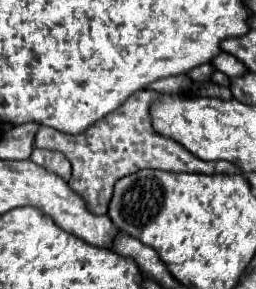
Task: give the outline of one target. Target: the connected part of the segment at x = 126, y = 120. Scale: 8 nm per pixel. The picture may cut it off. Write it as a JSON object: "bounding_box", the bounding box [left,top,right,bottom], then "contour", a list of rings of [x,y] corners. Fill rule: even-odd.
{"bounding_box":[36,90,238,214],"contour":[[[154,90],[134,92],[118,110],[108,118],[90,126],[82,134],[64,134],[50,126],[40,126],[36,134],[36,146],[46,150],[62,152],[72,164],[72,178],[68,186],[86,202],[86,208],[92,214],[106,214],[108,202],[112,196],[112,186],[118,178],[138,172],[138,168],[160,168],[170,172],[198,172],[198,174],[236,174],[238,168],[230,162],[206,162],[190,154],[180,142],[170,140],[158,134],[150,120],[150,106],[158,96],[164,96]]]}

